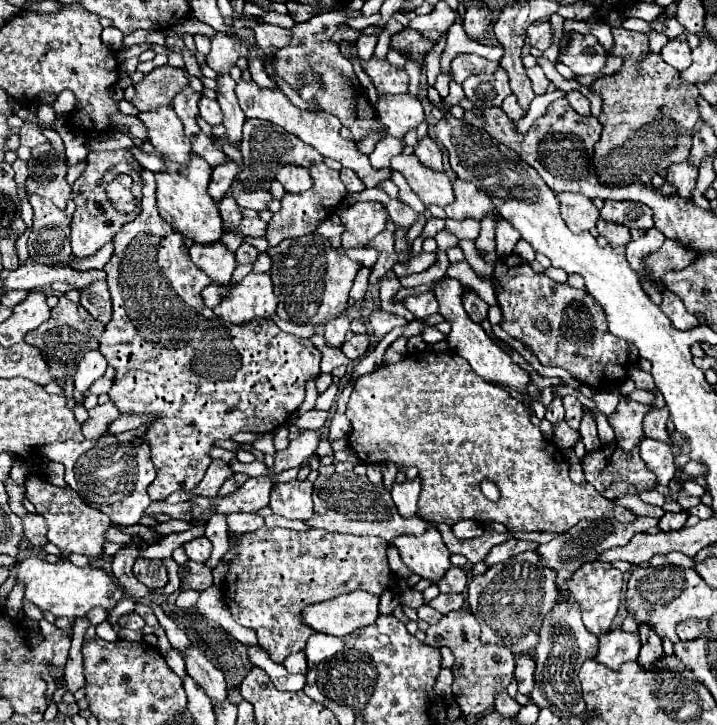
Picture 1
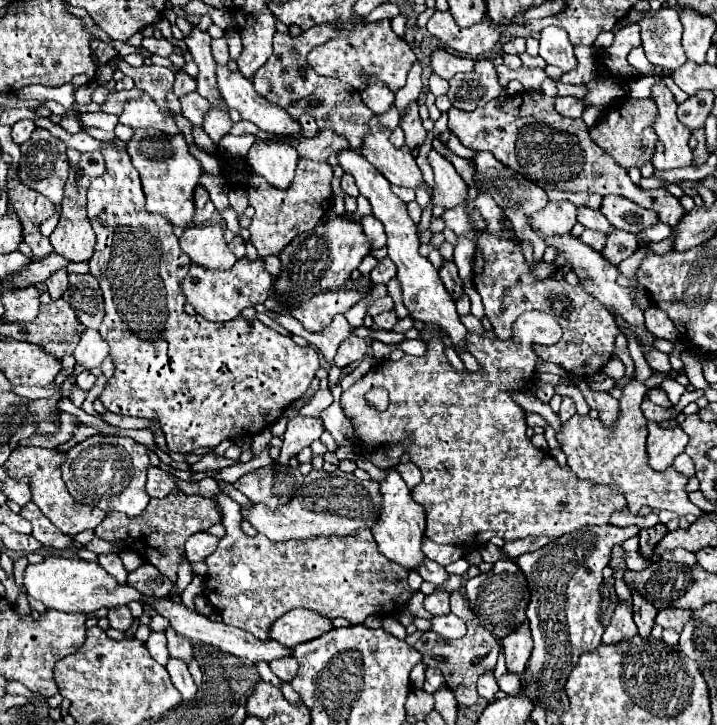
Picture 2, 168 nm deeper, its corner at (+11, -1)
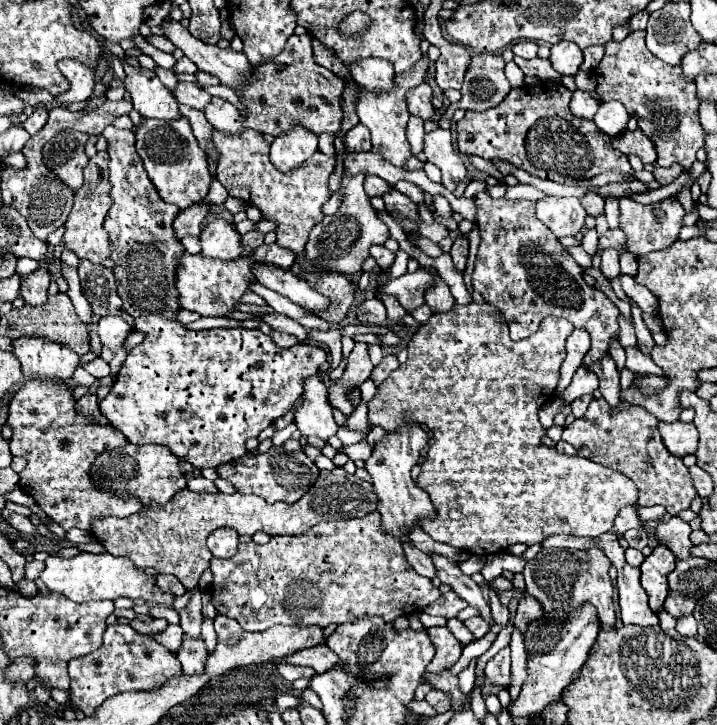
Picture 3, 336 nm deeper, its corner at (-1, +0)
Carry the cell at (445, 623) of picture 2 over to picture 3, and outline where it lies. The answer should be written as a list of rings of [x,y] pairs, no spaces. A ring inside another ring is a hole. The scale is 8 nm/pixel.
[[[476,616],[476,618],[468,618],[464,624],[468,626],[468,630],[470,630],[476,638],[482,638],[482,636],[490,630],[490,624],[488,624],[484,618],[480,618],[480,616]]]

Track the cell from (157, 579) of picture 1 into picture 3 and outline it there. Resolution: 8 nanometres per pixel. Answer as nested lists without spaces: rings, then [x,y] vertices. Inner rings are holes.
[[[158,574],[156,576],[156,586],[162,592],[172,592],[172,596],[182,596],[186,592],[186,588],[174,576],[168,576],[168,574]]]

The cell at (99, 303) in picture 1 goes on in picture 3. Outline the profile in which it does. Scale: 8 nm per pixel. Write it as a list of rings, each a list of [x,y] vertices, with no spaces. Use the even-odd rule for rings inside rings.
[[[80,260],[78,274],[82,282],[82,294],[90,302],[94,314],[98,316],[114,314],[128,320],[130,314],[122,308],[122,298],[116,292],[116,280],[112,268]]]

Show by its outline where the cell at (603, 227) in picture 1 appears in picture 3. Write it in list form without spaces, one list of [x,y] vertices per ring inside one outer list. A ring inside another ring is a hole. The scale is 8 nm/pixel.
[[[588,190],[588,192],[580,198],[580,202],[582,202],[584,210],[586,210],[590,216],[598,216],[598,214],[604,212],[604,198],[602,198],[598,192],[594,192],[594,190]]]

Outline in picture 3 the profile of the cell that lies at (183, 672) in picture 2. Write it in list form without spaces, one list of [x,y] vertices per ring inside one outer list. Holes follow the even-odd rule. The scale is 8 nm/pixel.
[[[184,634],[182,646],[176,652],[176,658],[182,664],[184,674],[200,674],[200,672],[204,672],[204,660],[208,658],[208,650],[206,650],[206,644],[204,644],[202,636],[192,638],[192,636]]]

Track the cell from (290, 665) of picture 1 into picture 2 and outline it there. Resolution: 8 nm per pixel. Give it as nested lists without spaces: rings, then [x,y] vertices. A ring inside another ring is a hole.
[[[284,657],[280,661],[272,661],[270,669],[282,681],[292,681],[296,677],[296,673],[298,673],[298,663],[296,663],[294,657]]]

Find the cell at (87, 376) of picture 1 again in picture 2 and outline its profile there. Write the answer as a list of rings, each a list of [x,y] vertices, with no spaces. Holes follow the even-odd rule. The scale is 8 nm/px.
[[[86,329],[80,337],[78,347],[74,349],[74,359],[76,359],[76,365],[90,371],[90,369],[98,367],[108,357],[108,351],[110,351],[108,343],[100,337],[98,331]]]

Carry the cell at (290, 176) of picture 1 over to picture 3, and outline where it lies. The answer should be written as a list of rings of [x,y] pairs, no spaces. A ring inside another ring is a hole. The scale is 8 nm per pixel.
[[[294,126],[280,138],[274,138],[270,162],[280,172],[290,172],[304,164],[318,150],[318,136],[304,126]]]

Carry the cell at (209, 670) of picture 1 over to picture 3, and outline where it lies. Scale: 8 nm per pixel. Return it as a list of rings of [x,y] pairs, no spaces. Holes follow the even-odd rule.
[[[194,588],[194,594],[192,594],[188,606],[178,612],[180,614],[180,626],[190,636],[200,636],[200,626],[204,622],[200,610],[202,610],[202,590]]]

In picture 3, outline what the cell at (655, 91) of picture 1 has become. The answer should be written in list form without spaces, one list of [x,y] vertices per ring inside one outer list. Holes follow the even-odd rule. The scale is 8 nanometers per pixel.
[[[626,130],[624,134],[612,138],[612,146],[624,154],[636,154],[644,164],[652,164],[656,162],[656,150],[654,144],[648,140],[648,136],[644,136],[640,130],[630,132]]]

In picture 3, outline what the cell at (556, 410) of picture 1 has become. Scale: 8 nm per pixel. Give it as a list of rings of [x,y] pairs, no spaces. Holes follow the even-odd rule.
[[[576,328],[570,334],[568,342],[566,342],[568,356],[566,356],[564,364],[562,364],[562,376],[560,376],[560,382],[558,382],[556,392],[562,392],[570,384],[574,372],[580,368],[580,364],[582,364],[582,360],[586,356],[588,348],[590,348],[590,336],[588,336],[588,332],[584,328]]]

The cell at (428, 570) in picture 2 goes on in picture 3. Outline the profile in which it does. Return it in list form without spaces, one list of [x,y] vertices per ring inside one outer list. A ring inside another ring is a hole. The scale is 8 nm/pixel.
[[[404,544],[404,556],[408,558],[408,564],[420,574],[420,576],[426,576],[426,578],[434,578],[436,576],[436,568],[430,560],[430,556],[422,550],[418,550],[416,546],[412,544]]]

